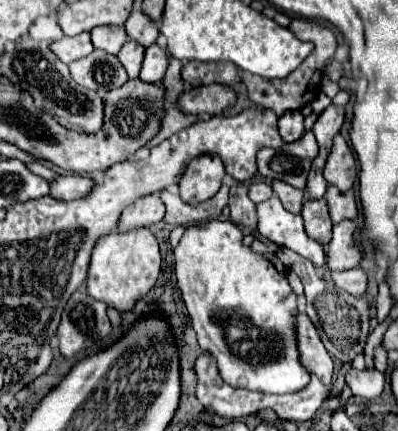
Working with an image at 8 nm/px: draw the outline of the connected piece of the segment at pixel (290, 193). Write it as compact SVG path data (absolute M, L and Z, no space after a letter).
M272 182L272 188L274 188L274 194L280 198L280 202L284 204L284 208L288 212L294 212L298 214L302 210L302 200L304 200L304 192L302 190L296 190L294 186L288 186L284 182Z

